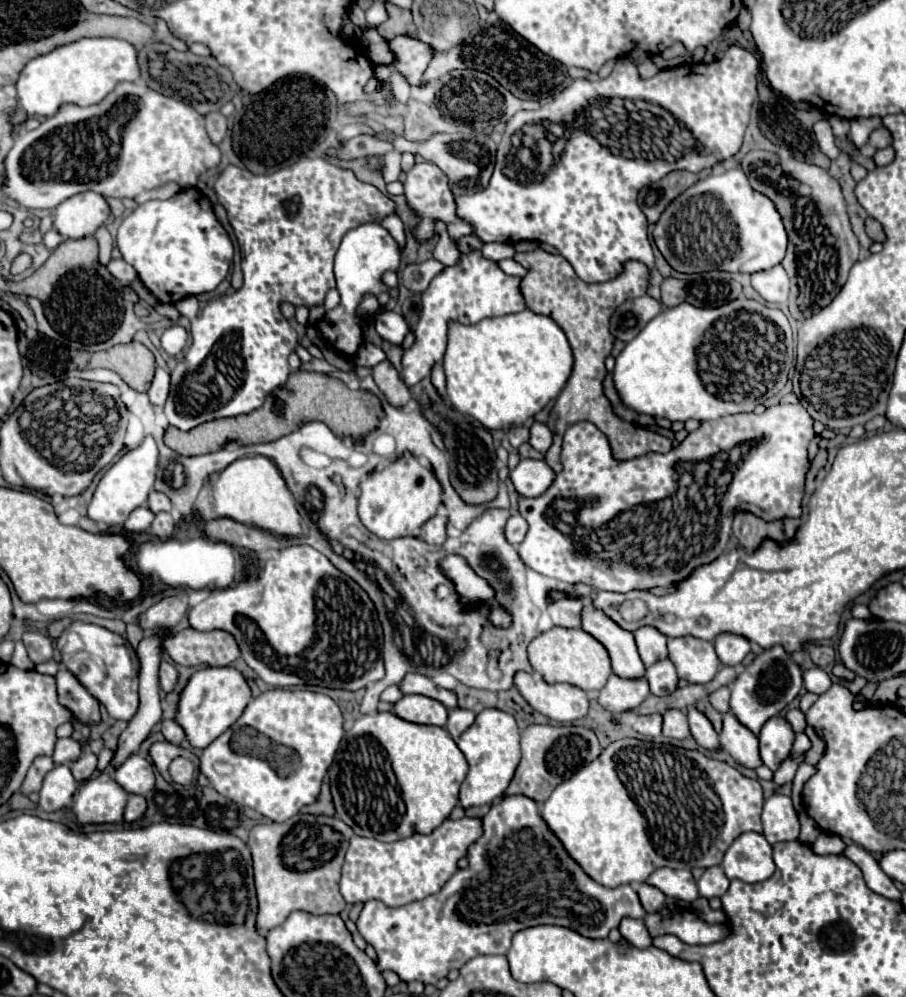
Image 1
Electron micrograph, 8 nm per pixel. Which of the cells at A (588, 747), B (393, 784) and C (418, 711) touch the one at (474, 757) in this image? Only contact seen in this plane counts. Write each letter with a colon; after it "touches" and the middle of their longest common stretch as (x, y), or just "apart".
A: touches (518, 763)
B: touches (467, 769)
C: apart

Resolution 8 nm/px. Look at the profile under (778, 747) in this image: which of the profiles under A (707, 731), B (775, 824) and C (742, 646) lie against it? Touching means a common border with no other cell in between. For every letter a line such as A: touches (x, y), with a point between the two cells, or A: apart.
A: apart
B: apart
C: apart

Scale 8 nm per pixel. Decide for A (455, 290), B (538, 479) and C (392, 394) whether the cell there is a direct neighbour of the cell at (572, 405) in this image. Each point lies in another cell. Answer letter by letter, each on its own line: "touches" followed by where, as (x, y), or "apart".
A: touches (521, 294)
B: touches (549, 466)
C: apart

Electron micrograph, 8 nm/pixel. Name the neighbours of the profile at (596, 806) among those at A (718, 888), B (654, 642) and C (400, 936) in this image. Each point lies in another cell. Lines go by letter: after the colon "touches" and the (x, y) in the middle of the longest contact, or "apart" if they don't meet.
A: touches (712, 866)
B: apart
C: touches (576, 860)

